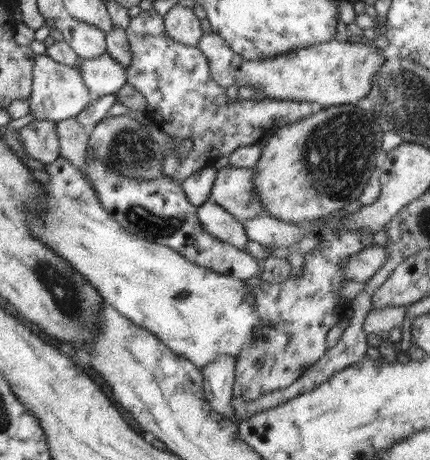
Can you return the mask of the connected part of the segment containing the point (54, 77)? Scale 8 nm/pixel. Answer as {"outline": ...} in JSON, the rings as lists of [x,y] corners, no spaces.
{"outline":[[[46,53],[35,56],[29,113],[35,120],[56,121],[76,118],[94,96],[84,84],[81,72],[52,60]]]}

